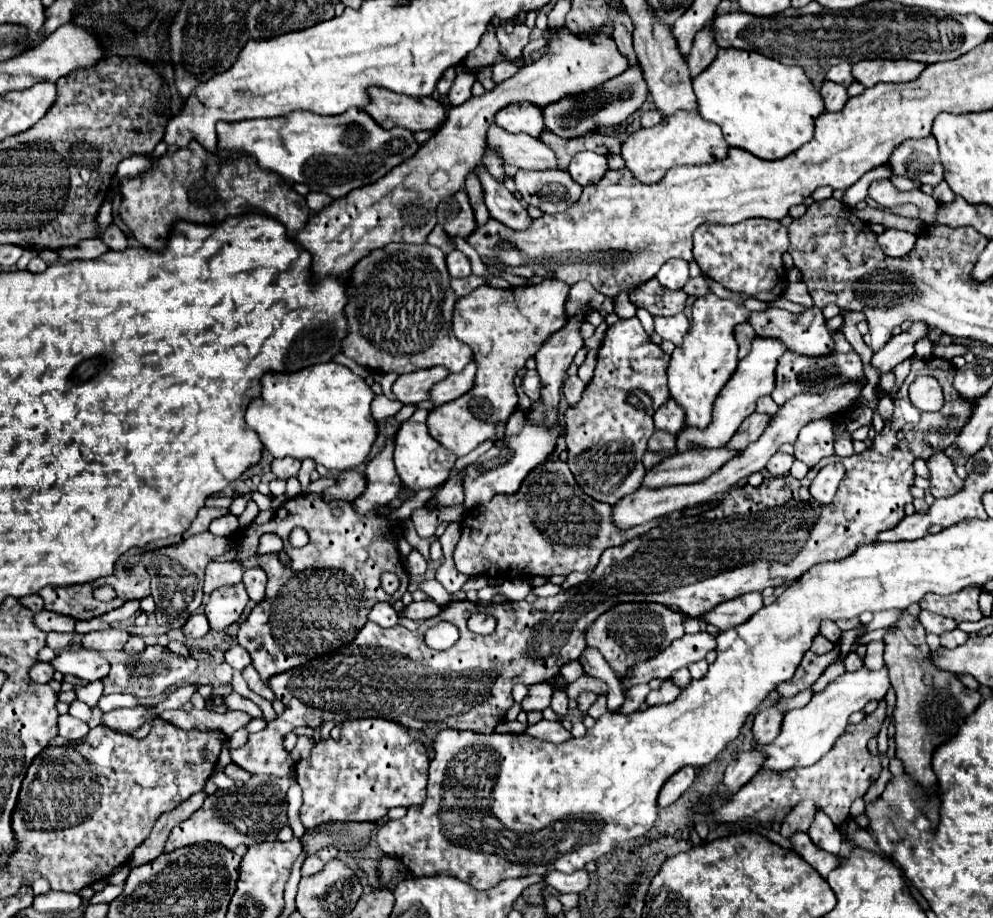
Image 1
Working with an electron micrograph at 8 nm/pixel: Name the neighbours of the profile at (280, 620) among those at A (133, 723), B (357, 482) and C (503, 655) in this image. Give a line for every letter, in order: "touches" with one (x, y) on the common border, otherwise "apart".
A: apart
B: touches (334, 500)
C: touches (303, 664)

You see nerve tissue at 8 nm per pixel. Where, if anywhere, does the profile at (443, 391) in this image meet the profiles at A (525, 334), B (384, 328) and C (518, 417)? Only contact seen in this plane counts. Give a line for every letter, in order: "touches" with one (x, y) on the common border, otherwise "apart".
A: touches (459, 396)
B: touches (462, 369)
C: apart

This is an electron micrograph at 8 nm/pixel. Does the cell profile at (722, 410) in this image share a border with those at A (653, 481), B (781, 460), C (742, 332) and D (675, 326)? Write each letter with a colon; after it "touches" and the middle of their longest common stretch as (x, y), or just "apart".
A: touches (713, 447)
B: apart
C: touches (750, 348)
D: apart

